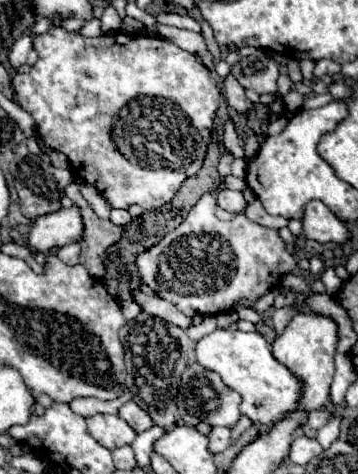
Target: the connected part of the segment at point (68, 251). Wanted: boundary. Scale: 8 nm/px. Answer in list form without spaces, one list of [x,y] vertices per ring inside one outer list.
[[[69,243],[61,249],[55,251],[55,255],[65,263],[65,265],[75,265],[77,257],[79,257],[79,243]]]

